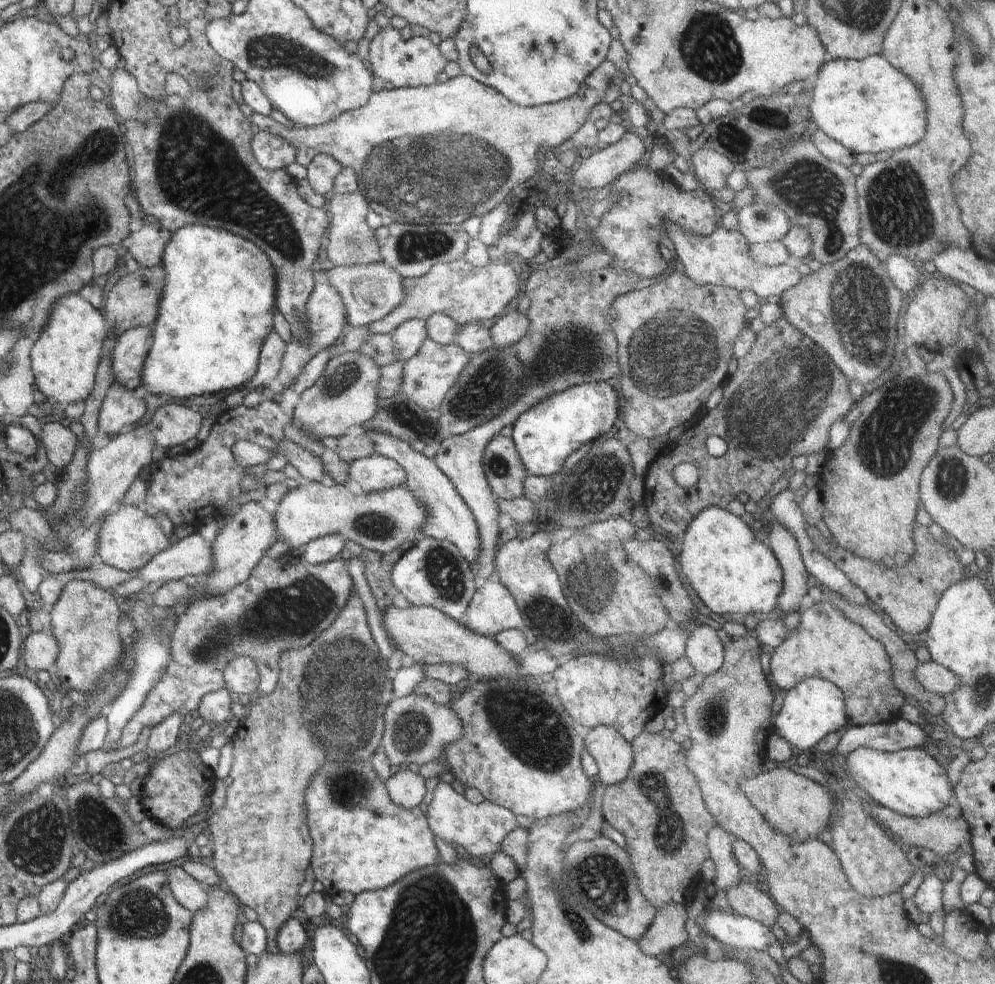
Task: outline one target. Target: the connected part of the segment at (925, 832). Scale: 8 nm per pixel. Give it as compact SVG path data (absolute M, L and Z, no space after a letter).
M874 802L871 804L870 810L880 825L883 828L888 828L894 837L902 838L903 842L908 843L910 847L928 848L928 850L932 850L942 857L946 854L952 854L964 842L971 840L970 825L961 815L947 817L944 814L938 814L927 817L909 817L882 807L880 804L874 804Z

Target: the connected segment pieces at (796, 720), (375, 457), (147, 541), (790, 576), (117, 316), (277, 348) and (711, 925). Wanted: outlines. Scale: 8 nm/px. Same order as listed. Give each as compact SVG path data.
M817 677L807 678L786 692L782 709L774 718L774 732L789 744L794 744L798 749L805 751L814 748L826 734L836 732L844 725L849 724L842 691L830 681Z
M378 453L351 461L349 477L360 485L364 493L405 484L404 469L396 461Z
M120 504L108 512L106 518L102 518L101 521L103 523L99 530L97 560L131 574L153 560L155 554L178 542L175 536L168 538L158 521L143 508Z
M768 515L766 520L770 521L770 524L765 525L771 544L770 548L783 572L782 588L777 598L775 611L778 617L782 617L799 608L802 597L808 593L809 574L793 533L782 526L773 515Z
M161 264L153 267L139 267L137 272L120 277L117 284L112 286L109 297L106 298L105 313L109 335L121 335L127 330L136 327L150 327L155 323L164 277L164 269Z
M272 328L261 344L259 365L253 379L246 386L248 390L255 390L260 386L267 386L277 376L285 346L286 343L282 340L282 337Z
M705 908L696 922L702 932L731 949L754 948L768 952L770 946L780 943L771 928L734 912L723 913L716 909L708 911Z

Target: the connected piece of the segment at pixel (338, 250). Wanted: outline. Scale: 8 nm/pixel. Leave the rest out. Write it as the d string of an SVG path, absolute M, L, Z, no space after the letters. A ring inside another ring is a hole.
M359 192L352 194L331 194L327 198L326 212L329 216L328 242L322 248L322 255L328 265L366 266L382 262L382 240L375 229L366 223L369 206L367 199Z

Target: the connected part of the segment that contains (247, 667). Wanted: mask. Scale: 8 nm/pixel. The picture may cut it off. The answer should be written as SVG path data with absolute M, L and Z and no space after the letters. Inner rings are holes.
M233 656L225 666L222 666L225 688L238 694L254 696L258 692L259 672L250 657Z

